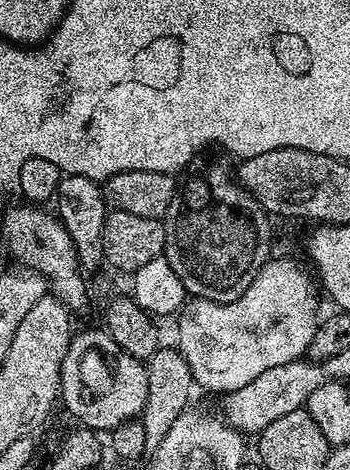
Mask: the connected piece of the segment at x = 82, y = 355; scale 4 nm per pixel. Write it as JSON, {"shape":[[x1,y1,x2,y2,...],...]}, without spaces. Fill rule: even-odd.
{"shape":[[108,331,81,332,72,337,61,367,59,400,78,425,108,434,125,420,140,417,147,401,148,367,131,358,109,336]]}

